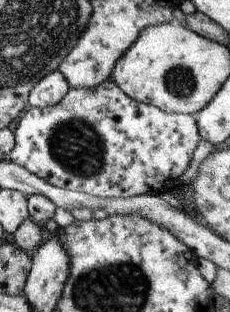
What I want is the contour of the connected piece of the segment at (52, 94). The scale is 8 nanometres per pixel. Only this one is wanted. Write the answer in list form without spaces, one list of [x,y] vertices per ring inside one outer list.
[[[56,69],[34,84],[34,87],[28,92],[27,105],[40,109],[56,105],[68,90],[66,80]]]

